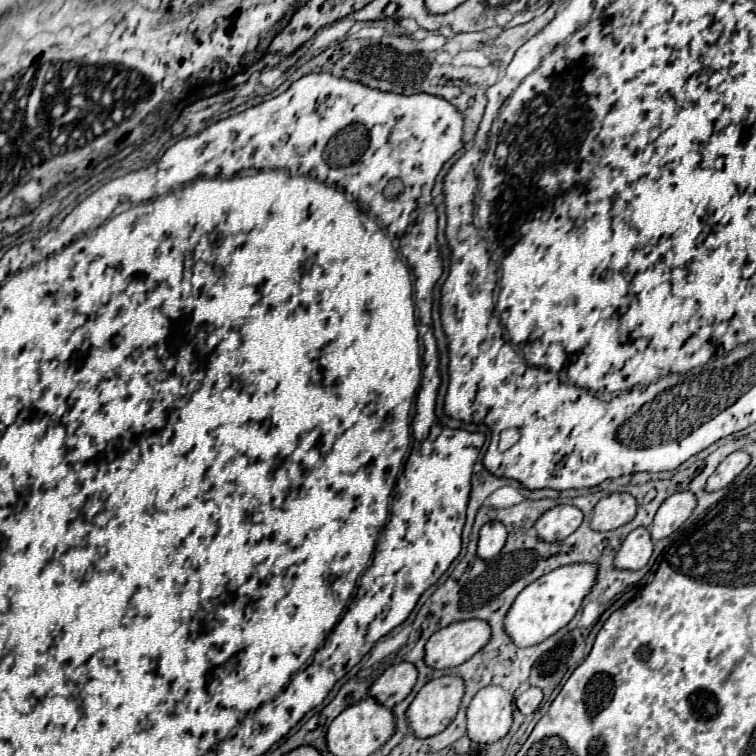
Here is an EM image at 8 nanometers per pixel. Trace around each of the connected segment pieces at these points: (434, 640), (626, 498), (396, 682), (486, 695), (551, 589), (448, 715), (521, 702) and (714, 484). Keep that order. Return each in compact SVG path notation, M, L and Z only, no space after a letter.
M483 620L453 622L437 630L425 644L425 664L433 670L455 668L477 654L489 640L491 628Z
M611 494L607 498L601 498L593 508L591 528L597 532L615 530L631 522L635 512L637 512L637 504L631 494Z
M399 662L389 666L369 688L369 694L385 708L393 708L397 702L401 702L413 688L417 680L417 672L413 664Z
M487 686L475 694L467 708L467 736L477 744L501 740L513 720L511 702L501 686Z
M567 564L551 570L549 574L531 582L515 598L515 602L511 604L509 612L503 618L505 632L519 648L547 640L549 636L553 636L557 630L561 630L571 622L571 618L581 608L583 598L591 590L591 584L595 584L595 564Z
M441 676L427 682L407 708L407 724L417 738L443 732L455 718L465 684L459 676Z
M527 688L521 696L517 696L515 704L521 714L533 714L543 700L543 692L539 688Z
M741 450L729 454L729 456L717 466L717 470L709 476L709 480L707 480L707 484L705 484L707 492L715 492L715 490L721 490L721 488L729 486L729 484L741 474L741 470L743 470L747 464L749 464L749 454L745 454L745 452L741 452Z

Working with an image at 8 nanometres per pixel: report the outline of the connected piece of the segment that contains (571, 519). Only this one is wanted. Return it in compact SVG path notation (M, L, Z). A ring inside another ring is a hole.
M555 506L539 516L533 524L539 540L543 542L561 542L583 522L583 512L575 506Z

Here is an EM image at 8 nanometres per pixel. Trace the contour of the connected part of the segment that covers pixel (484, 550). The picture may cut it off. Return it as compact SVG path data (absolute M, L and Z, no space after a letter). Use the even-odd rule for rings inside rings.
M487 522L479 532L477 556L481 560L495 558L507 540L507 528L501 522Z

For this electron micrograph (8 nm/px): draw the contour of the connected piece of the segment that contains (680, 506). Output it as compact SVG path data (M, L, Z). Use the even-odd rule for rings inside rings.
M677 492L675 496L669 496L657 510L653 524L649 526L651 538L661 540L671 536L693 512L697 500L691 496L691 492Z

